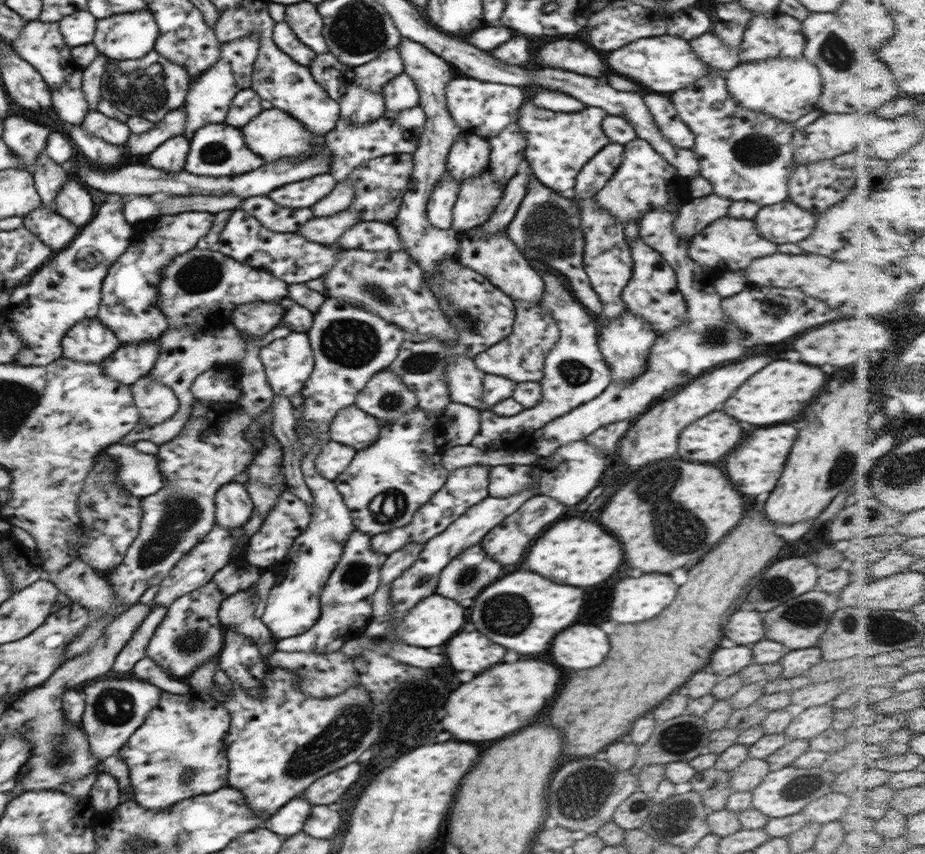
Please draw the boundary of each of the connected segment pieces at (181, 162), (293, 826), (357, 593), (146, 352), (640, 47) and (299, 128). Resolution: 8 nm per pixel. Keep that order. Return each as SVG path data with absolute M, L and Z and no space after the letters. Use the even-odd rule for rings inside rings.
M182 136L165 140L148 155L147 164L168 172L184 171L189 150L189 140Z
M296 797L284 804L284 807L280 808L275 815L268 818L264 822L264 826L276 834L282 834L286 837L292 836L303 830L311 809L310 806L314 805Z
M354 531L344 543L342 556L337 560L320 595L322 614L318 622L314 624L314 630L308 630L306 634L280 640L273 650L284 652L315 652L316 654L328 654L332 652L330 646L334 640L346 640L356 636L356 628L364 628L370 623L372 614L373 594L379 585L380 569L387 555L374 552L371 547L371 536L363 532ZM312 644L312 646L310 646ZM330 648L330 650L328 650Z
M159 338L156 340L141 340L140 344L136 342L124 342L107 359L104 359L103 373L107 374L112 380L117 380L120 384L131 386L141 376L148 375L150 369L155 366L157 356L159 355Z
M669 34L646 38L646 40L636 40L620 50L614 50L612 54L608 52L604 56L604 60L606 60L608 68L612 68L616 74L628 76L630 80L634 80L650 92L657 94L673 93L675 90L694 84L696 80L704 78L706 75L723 75L722 72L704 64L699 56L694 54L688 40Z
M272 107L257 114L247 125L241 128L247 147L269 163L284 157L303 159L314 147L323 147L325 135L313 134L305 126L286 114L283 110Z

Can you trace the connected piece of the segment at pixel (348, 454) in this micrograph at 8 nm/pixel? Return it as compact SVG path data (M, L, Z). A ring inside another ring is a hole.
M330 441L320 449L315 469L328 481L333 481L350 464L356 450L350 446Z

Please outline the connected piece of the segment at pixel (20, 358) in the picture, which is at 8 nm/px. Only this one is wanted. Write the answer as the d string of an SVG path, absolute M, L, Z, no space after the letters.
M110 194L107 196L108 198L102 204L100 210L96 212L96 217L94 217L89 224L86 224L80 228L80 232L75 236L76 238L70 242L68 247L64 247L64 250L58 251L58 254L56 254L54 258L50 259L50 262L46 262L46 264L40 268L40 272L36 272L36 274L30 278L30 282L28 282L28 280L26 282L22 282L18 287L10 292L11 305L9 308L4 310L4 312L7 313L7 320L10 322L8 327L12 327L23 340L23 347L20 349L20 352L16 353L15 359L12 363L21 365L47 365L55 360L58 360L60 357L62 357L63 350L61 347L61 342L66 332L71 330L72 326L80 323L80 321L86 318L97 317L102 300L102 285L104 279L106 278L107 272L109 271L109 268L111 268L111 266L118 260L120 255L122 255L126 249L128 249L128 246L131 246L132 241L135 238L133 225L130 225L128 222L126 222L126 219L124 219L123 208L125 207L127 201L124 201L120 195Z

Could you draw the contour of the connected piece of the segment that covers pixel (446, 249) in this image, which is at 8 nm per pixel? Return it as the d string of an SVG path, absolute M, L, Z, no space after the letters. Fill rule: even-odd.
M402 37L396 47L402 57L403 72L410 76L418 89L419 104L427 119L425 129L421 132L418 148L412 154L413 173L410 177L410 183L408 183L408 189L404 194L398 215L392 223L396 227L404 251L418 263L426 280L426 276L429 276L437 268L437 264L441 260L459 262L458 241L460 234L454 230L434 228L426 214L428 199L430 199L438 181L442 179L442 174L447 172L447 156L450 154L455 138L458 133L463 132L447 111L445 101L446 85L452 79L457 78L459 73L423 44L409 38Z

